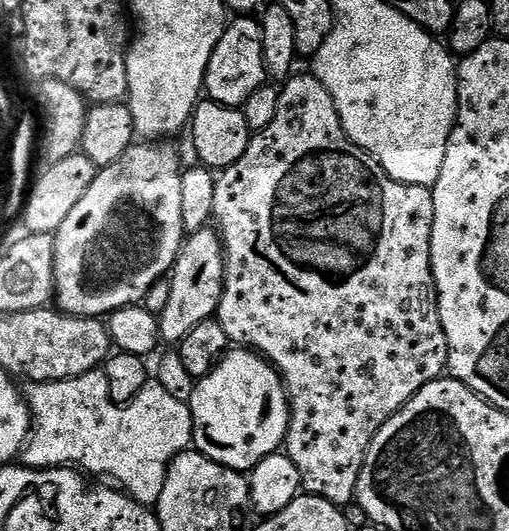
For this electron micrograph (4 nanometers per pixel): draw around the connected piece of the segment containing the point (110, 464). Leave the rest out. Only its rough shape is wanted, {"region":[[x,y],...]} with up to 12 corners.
{"region":[[106,372],[27,382],[21,462],[107,475],[153,508],[194,442],[189,402]]}

